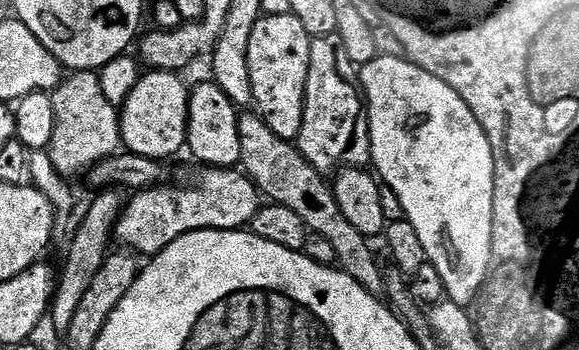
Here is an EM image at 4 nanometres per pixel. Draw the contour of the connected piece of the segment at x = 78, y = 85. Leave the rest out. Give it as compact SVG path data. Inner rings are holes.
M75 74L71 80L63 83L55 92L50 95L52 100L52 110L55 118L50 141L48 143L47 153L58 173L62 176L70 176L79 170L84 171L89 167L112 157L121 144L121 135L119 132L119 112L114 103L104 97L101 90L91 81L87 82L86 75Z

